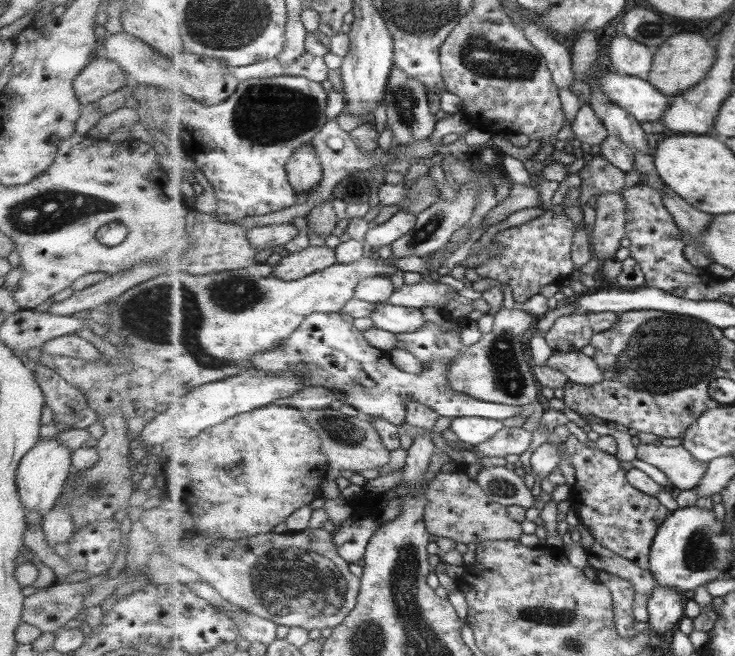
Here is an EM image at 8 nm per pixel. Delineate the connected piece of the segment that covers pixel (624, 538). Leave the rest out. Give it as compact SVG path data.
M570 433L564 444L563 456L571 457L577 469L577 484L572 488L569 500L581 522L589 529L596 542L607 546L616 554L624 555L644 570L652 571L651 556L656 535L670 510L656 496L636 488L627 477L616 455L608 454L595 446L588 446Z

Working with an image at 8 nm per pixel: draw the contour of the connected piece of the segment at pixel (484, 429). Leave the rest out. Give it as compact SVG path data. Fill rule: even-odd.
M460 417L452 420L450 428L464 443L478 446L494 438L504 427L505 422L502 420Z

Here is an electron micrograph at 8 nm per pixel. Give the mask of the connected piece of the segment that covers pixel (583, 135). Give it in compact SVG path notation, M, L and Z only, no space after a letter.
M590 103L584 105L578 112L572 129L574 130L577 140L581 140L590 145L602 145L611 135L610 130L608 130L608 127L597 115L596 110L594 110L594 107Z

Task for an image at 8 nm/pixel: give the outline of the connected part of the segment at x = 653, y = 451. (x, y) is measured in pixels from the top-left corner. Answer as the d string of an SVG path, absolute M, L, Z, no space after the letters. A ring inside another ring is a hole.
M659 443L640 444L637 458L660 468L669 476L671 484L681 490L699 488L710 468L710 463L698 460L683 444L675 447L668 447Z

